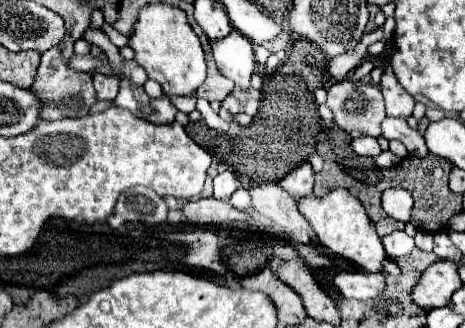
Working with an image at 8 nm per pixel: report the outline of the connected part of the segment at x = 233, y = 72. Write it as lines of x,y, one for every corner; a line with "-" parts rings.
232,28
226,38
220,38
220,42
210,42
210,48
220,74
234,80
242,88
248,88
250,76
256,68
252,42

